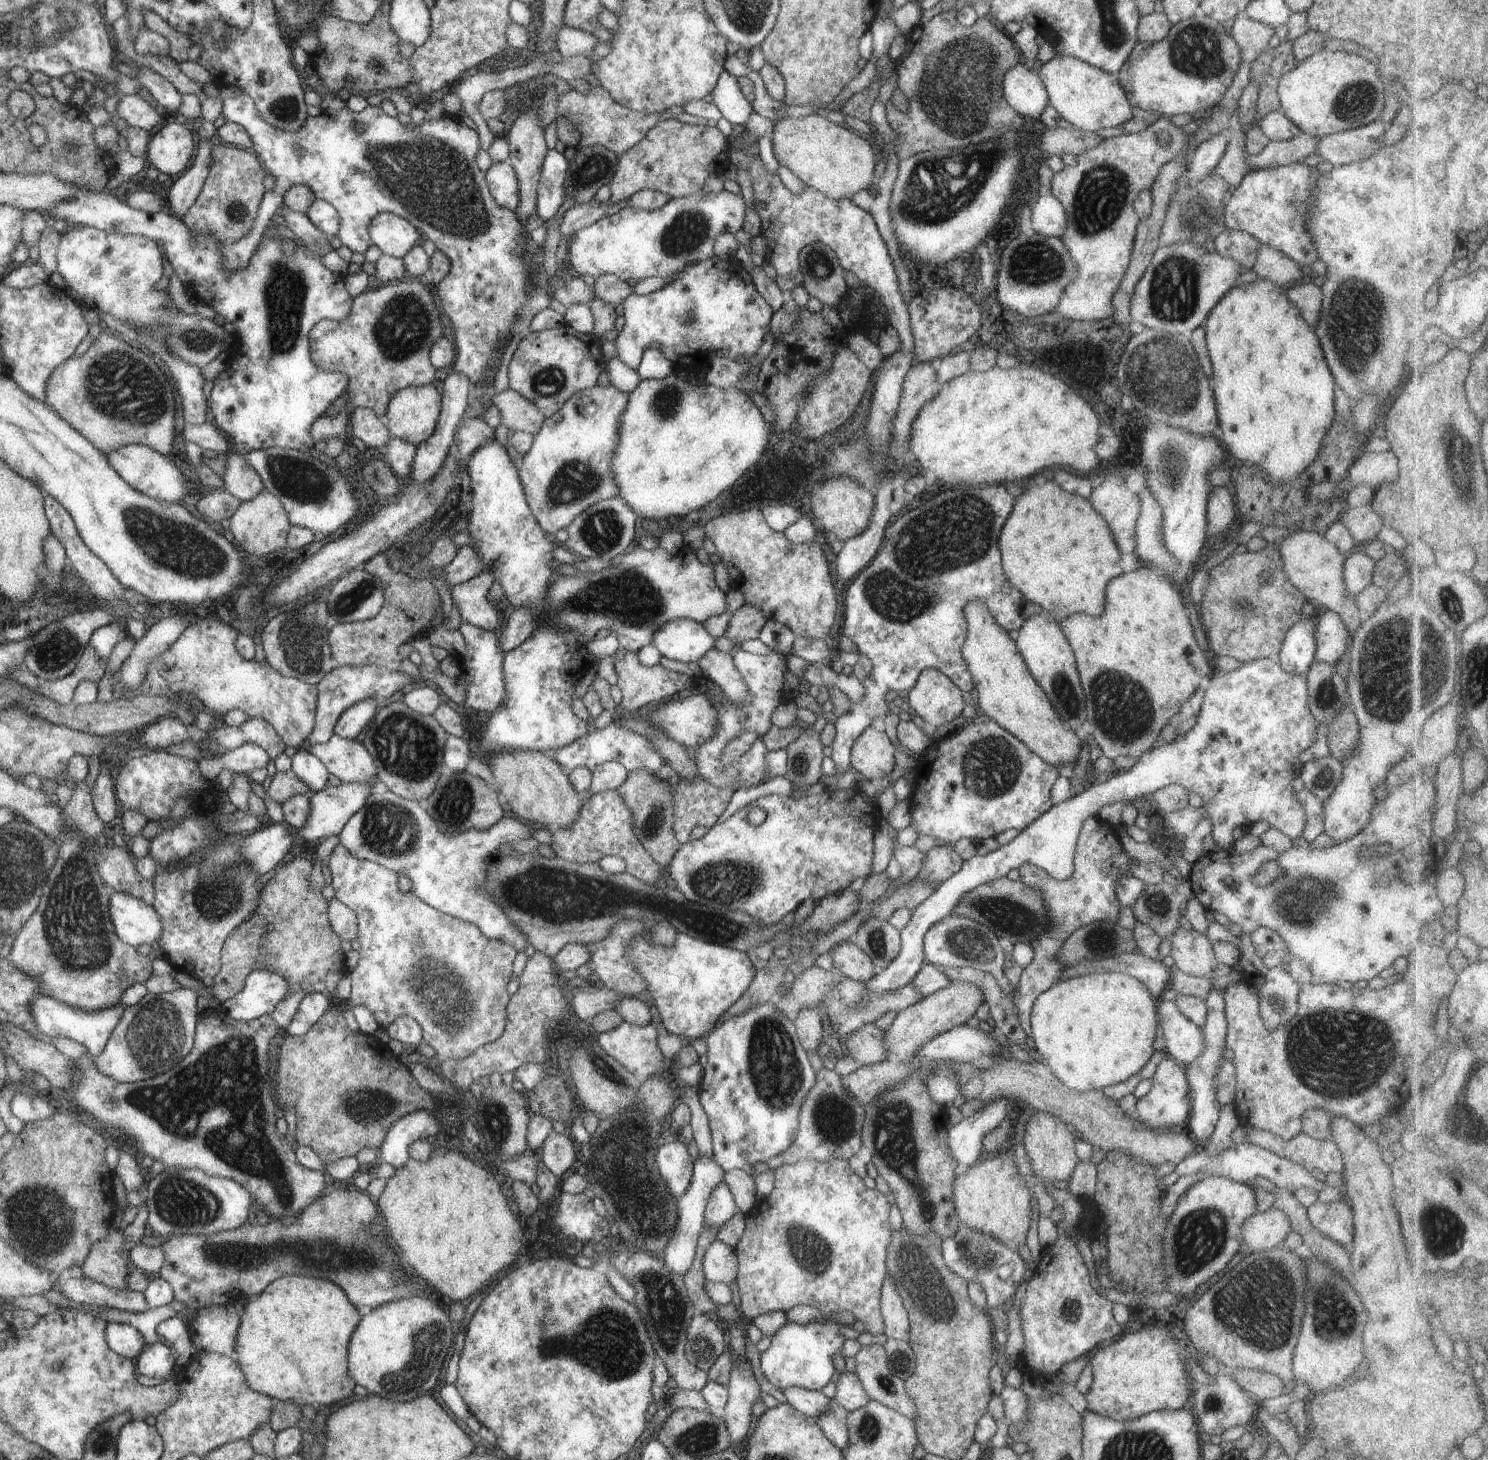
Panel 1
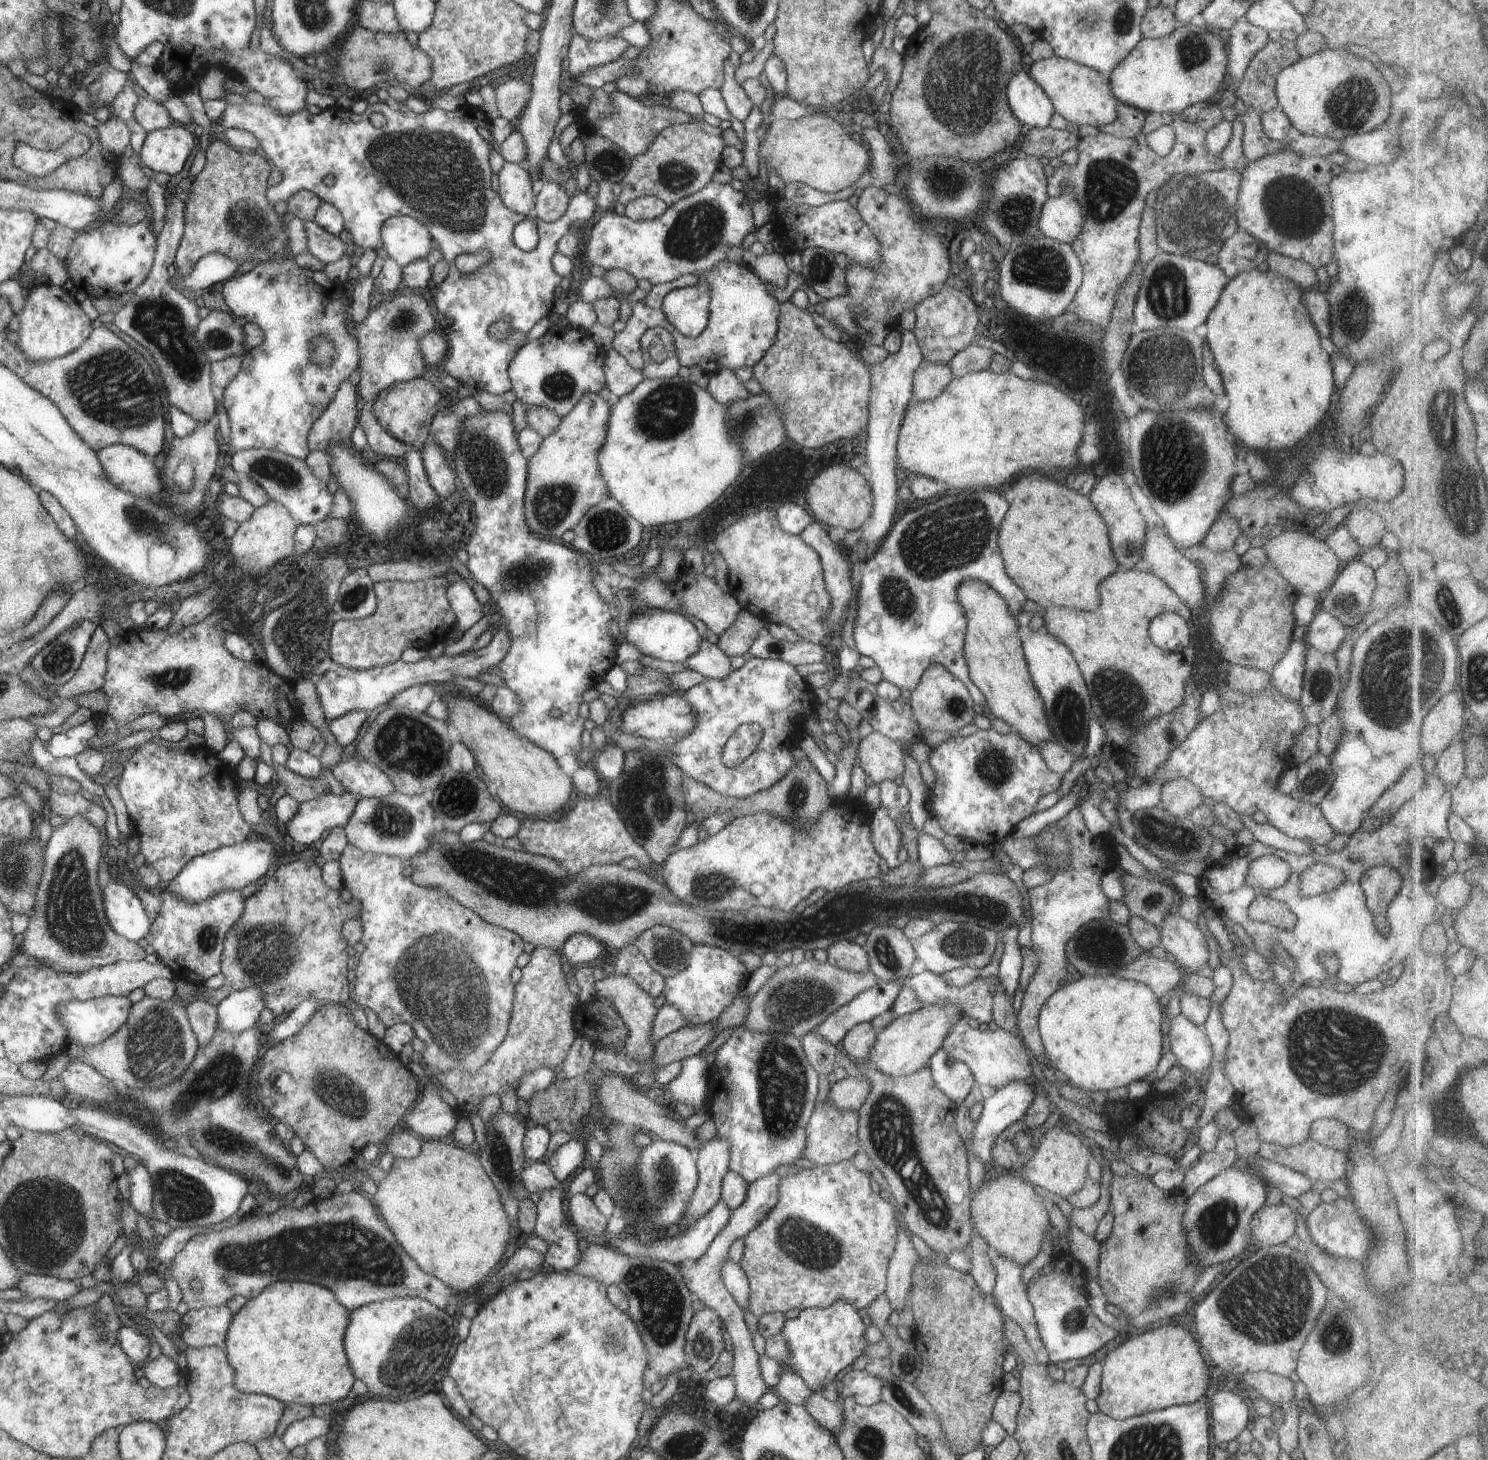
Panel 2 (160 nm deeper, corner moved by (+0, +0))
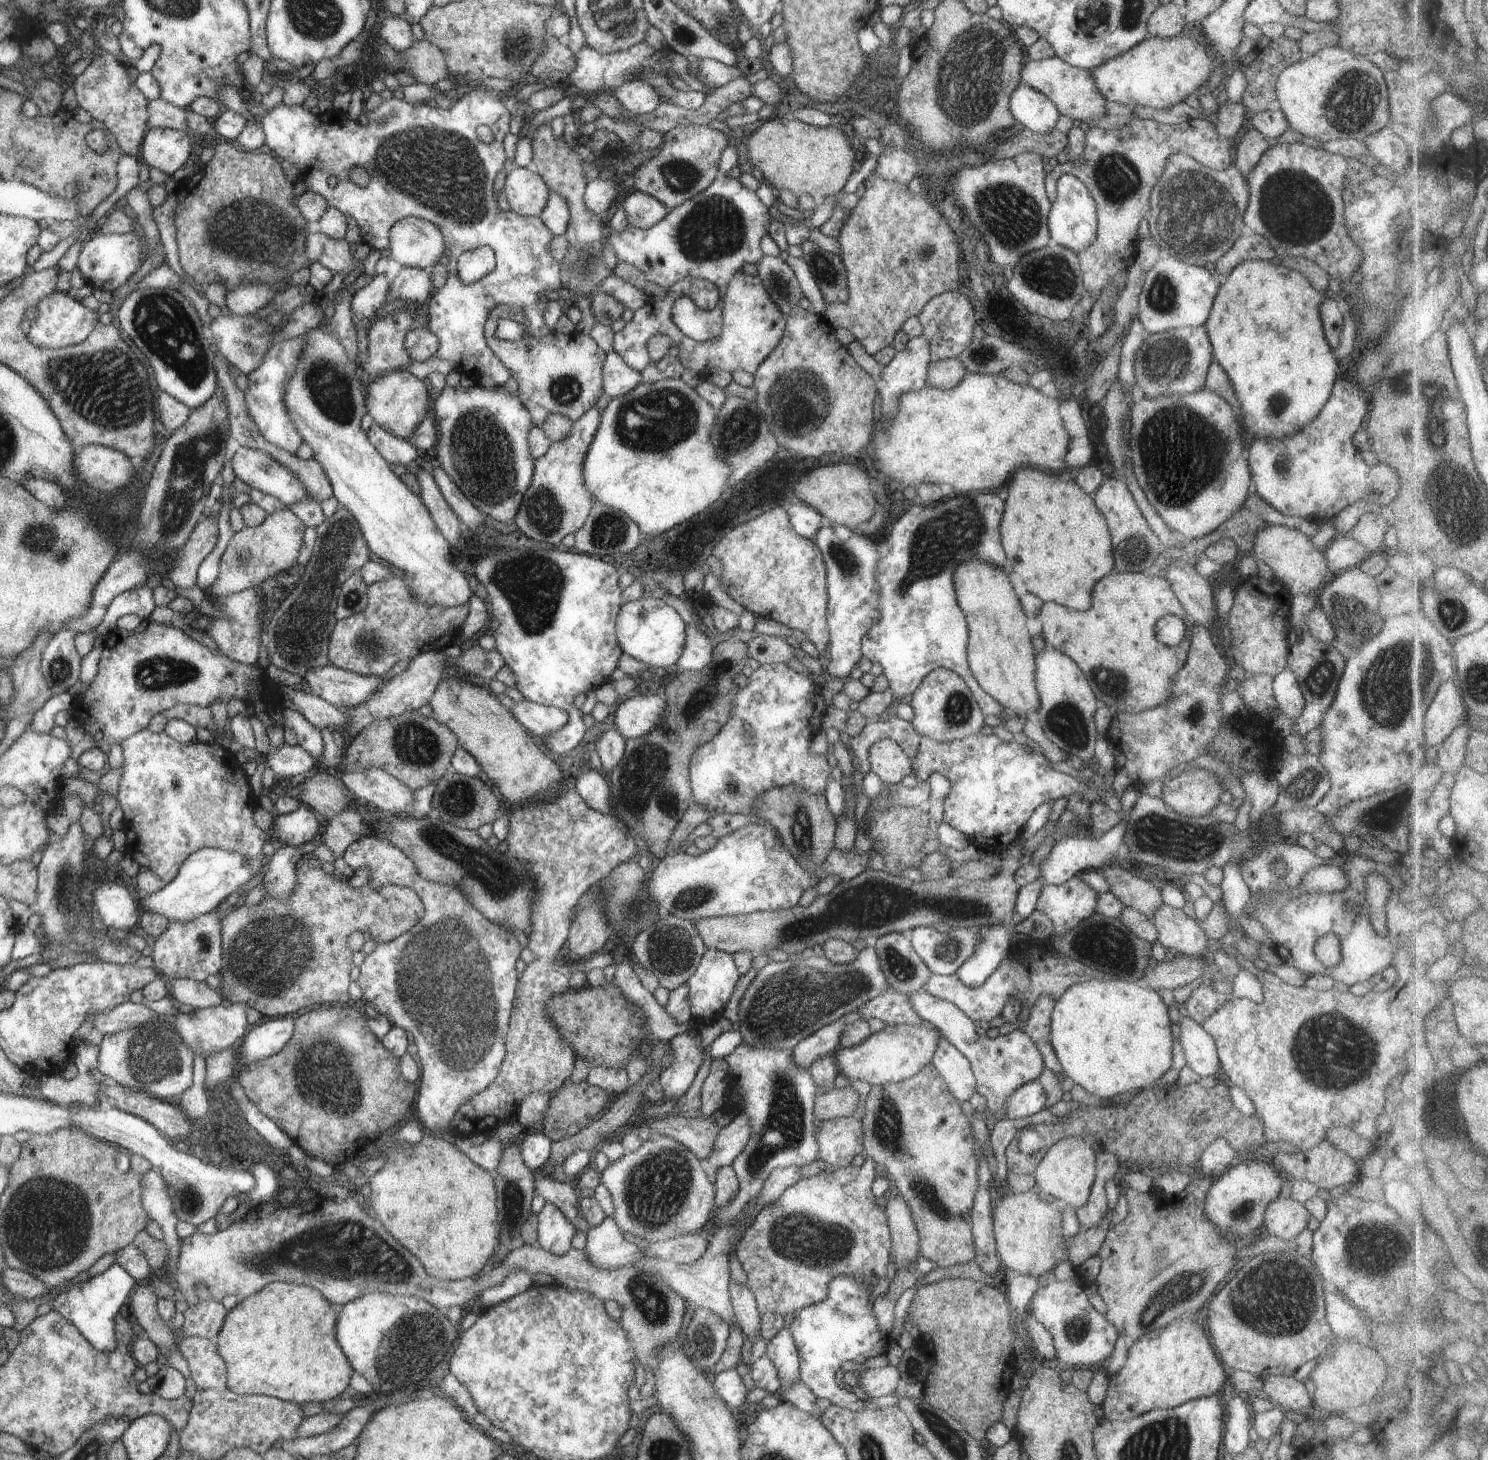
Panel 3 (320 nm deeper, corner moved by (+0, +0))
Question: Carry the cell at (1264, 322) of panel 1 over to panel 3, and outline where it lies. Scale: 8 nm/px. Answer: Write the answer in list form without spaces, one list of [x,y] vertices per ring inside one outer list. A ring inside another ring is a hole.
[[[1260,259],[1247,260],[1235,266],[1227,275],[1227,280],[1219,286],[1218,292],[1214,297],[1214,302],[1203,324],[1207,330],[1211,345],[1213,357],[1216,362],[1226,371],[1228,378],[1233,384],[1238,400],[1242,402],[1240,416],[1244,416],[1244,424],[1246,430],[1252,432],[1252,439],[1279,439],[1286,435],[1291,435],[1293,432],[1303,429],[1311,420],[1314,420],[1318,413],[1322,410],[1324,404],[1330,398],[1336,376],[1338,376],[1338,360],[1334,354],[1334,350],[1328,344],[1323,331],[1323,322],[1320,316],[1320,305],[1326,300],[1324,291],[1316,290],[1310,284],[1309,278],[1304,276],[1304,273],[1289,269],[1284,265],[1274,265],[1270,261]]]

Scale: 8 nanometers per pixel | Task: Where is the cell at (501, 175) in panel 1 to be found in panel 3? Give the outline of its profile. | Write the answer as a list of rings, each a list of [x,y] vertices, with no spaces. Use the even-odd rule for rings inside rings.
[[[531,167],[512,169],[503,189],[511,210],[523,217],[539,217],[550,202],[546,181]]]

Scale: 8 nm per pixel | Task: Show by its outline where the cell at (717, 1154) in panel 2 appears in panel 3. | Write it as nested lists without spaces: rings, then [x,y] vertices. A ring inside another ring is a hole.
[[[744,1113],[733,1116],[731,1122],[720,1129],[708,1162],[716,1168],[731,1165],[744,1150],[752,1136],[750,1117]]]

